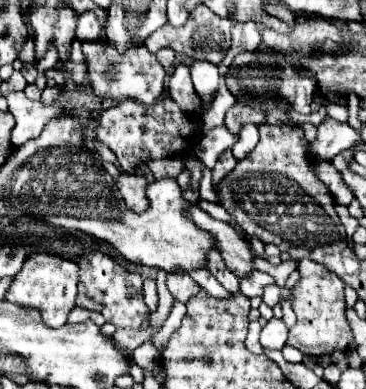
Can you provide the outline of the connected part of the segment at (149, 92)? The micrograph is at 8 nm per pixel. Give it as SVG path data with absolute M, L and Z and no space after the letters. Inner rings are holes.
M88 42L86 48L86 62L90 66L90 88L92 94L98 98L110 98L110 100L136 100L142 104L154 104L164 94L164 78L166 72L162 64L156 60L156 56L146 48L140 46L136 50L128 50L124 56L120 56L116 50L112 50L104 42Z

